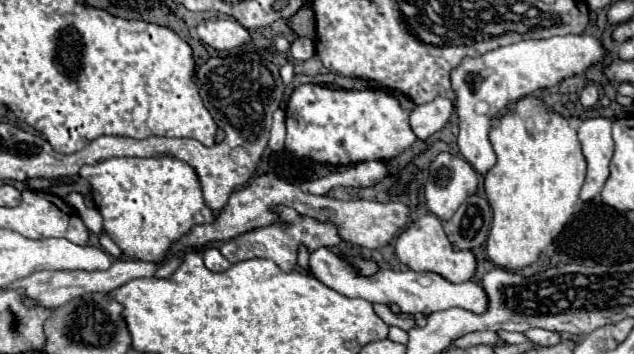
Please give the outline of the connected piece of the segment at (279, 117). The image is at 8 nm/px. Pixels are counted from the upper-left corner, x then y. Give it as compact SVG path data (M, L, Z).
M275 110L273 112L273 128L271 128L271 138L269 138L269 148L273 152L281 152L285 142L285 112Z

